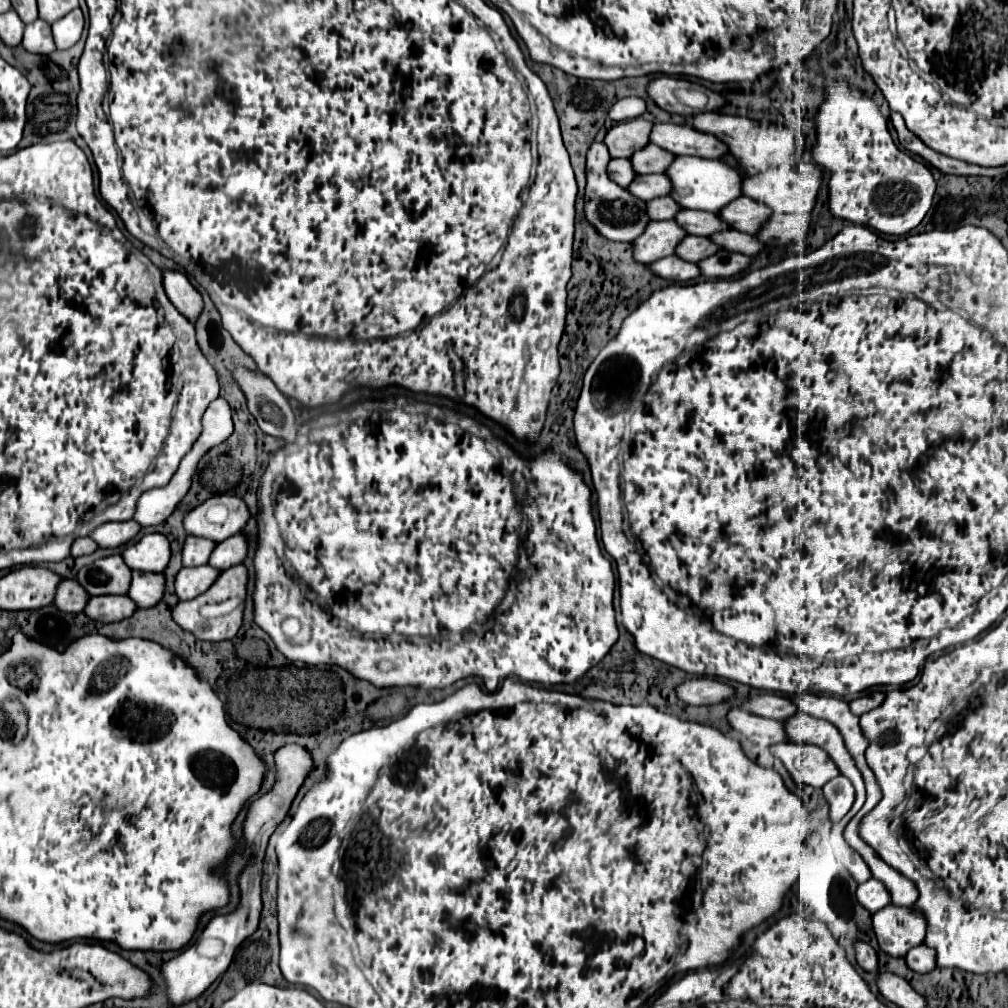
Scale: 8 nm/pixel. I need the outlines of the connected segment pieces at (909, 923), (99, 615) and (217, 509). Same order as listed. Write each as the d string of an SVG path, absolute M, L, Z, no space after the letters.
M890 904L872 914L872 928L882 952L888 956L904 956L910 948L922 944L926 920L920 912Z
M92 596L84 614L98 622L120 622L130 618L134 610L136 604L126 596Z
M224 494L212 496L206 502L198 504L198 508L188 510L184 516L184 530L190 536L222 542L238 534L244 528L248 516L250 514L244 500Z

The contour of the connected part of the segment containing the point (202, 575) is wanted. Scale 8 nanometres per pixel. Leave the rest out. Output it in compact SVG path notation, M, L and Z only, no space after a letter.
M208 564L198 566L198 568L182 568L176 574L176 582L174 582L178 600L192 600L192 598L200 596L202 592L206 592L212 586L212 582L216 580L218 574L220 574L220 570L216 570Z

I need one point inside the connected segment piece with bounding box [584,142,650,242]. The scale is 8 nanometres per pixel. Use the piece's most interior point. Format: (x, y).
(617, 215)

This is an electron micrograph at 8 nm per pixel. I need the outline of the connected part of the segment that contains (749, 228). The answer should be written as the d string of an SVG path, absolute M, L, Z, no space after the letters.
M740 196L740 198L732 200L728 206L724 206L718 212L718 216L730 228L740 230L740 232L746 232L746 234L756 234L770 214L772 212L764 204L754 202L754 200L746 198L746 196Z

